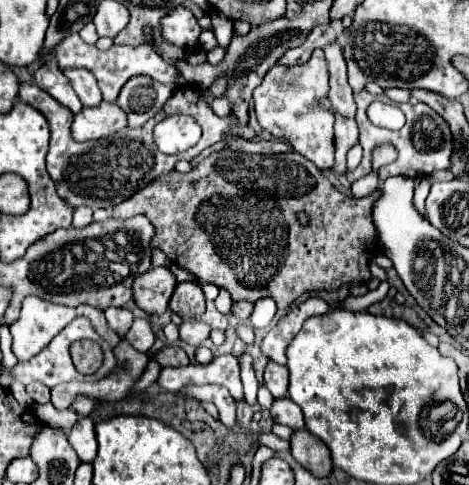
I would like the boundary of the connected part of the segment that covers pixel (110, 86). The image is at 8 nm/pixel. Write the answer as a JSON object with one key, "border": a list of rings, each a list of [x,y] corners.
{"border":[[[72,32],[70,36],[66,36],[54,50],[56,58],[58,58],[58,66],[60,68],[88,68],[94,72],[94,76],[98,78],[98,86],[102,90],[102,98],[114,102],[118,98],[118,92],[122,88],[122,84],[126,84],[126,80],[130,80],[130,76],[136,74],[146,74],[152,76],[158,82],[174,82],[178,70],[170,68],[148,44],[140,44],[140,46],[118,46],[114,44],[110,50],[100,52],[96,46],[86,44],[78,32]]]}

